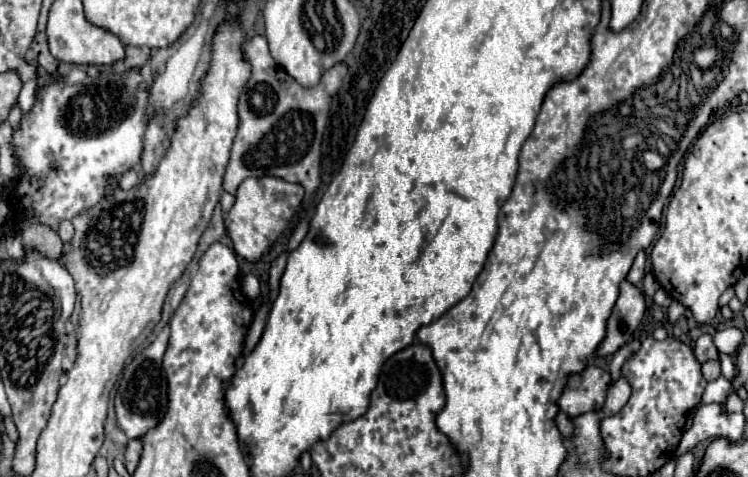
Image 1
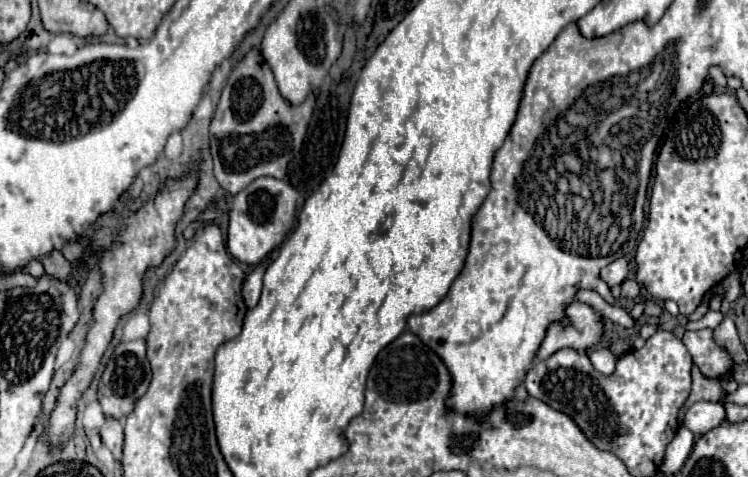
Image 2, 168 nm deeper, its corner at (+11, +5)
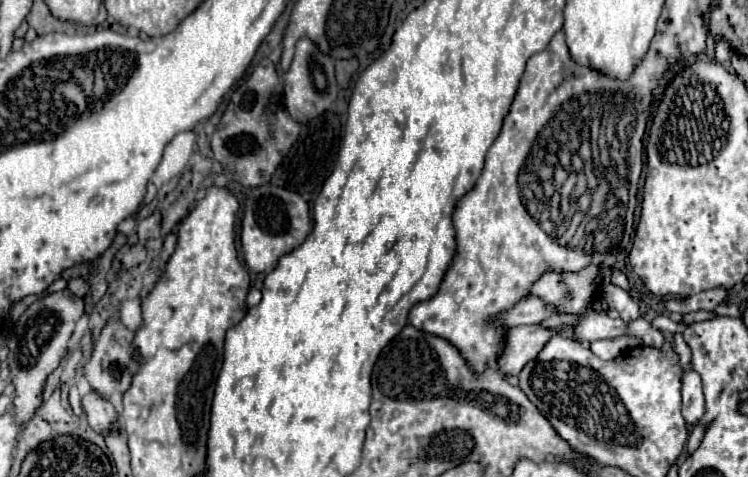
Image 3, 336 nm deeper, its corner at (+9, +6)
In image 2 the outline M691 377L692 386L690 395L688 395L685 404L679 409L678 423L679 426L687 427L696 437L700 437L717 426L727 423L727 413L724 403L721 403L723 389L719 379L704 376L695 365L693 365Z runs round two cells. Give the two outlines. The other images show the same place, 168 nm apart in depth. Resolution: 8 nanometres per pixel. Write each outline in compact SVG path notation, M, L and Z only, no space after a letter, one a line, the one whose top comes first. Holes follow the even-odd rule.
M693 365L692 368L692 386L690 395L685 404L679 409L679 426L683 426L685 411L689 405L698 402L699 400L709 400L711 402L721 401L723 395L723 389L719 379L708 378L702 374L701 370L697 366Z
M699 400L686 409L683 426L692 431L696 437L700 437L724 423L727 423L724 403Z

